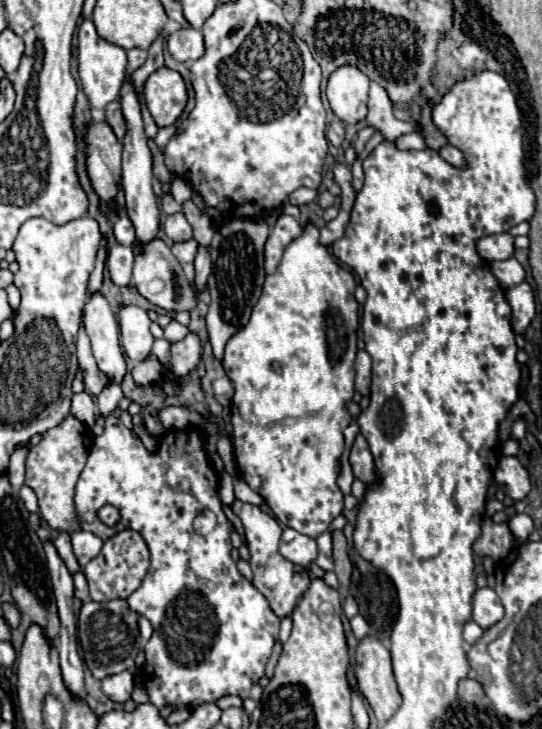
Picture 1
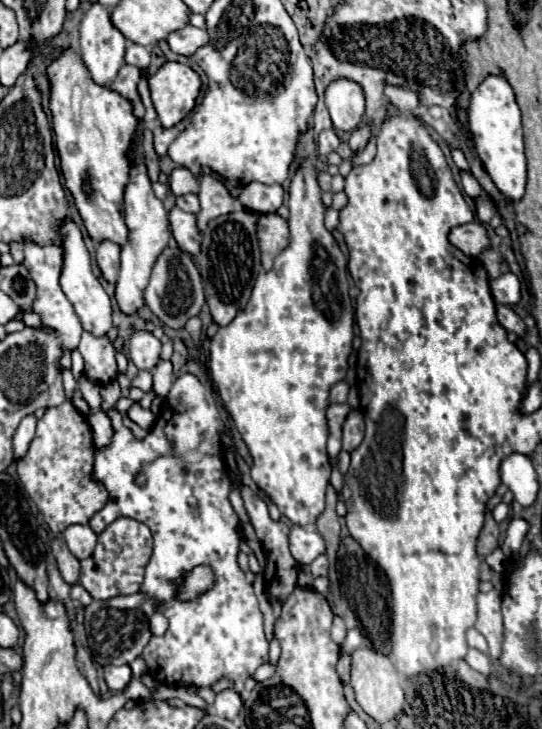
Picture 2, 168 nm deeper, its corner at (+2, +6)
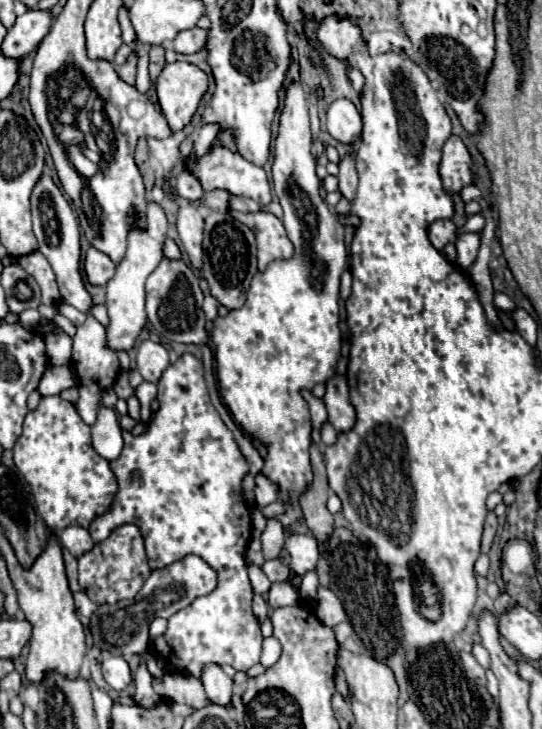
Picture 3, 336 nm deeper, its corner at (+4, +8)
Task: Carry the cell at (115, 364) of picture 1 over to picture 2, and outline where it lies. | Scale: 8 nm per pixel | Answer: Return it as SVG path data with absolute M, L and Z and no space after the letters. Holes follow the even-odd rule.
M65 221L59 229L59 235L63 237L63 271L61 271L61 289L67 295L67 299L73 303L81 325L85 331L93 333L95 337L103 337L107 335L107 331L113 327L113 319L111 319L111 299L105 293L101 281L95 277L93 269L91 269L91 257L87 253L87 247L83 243L81 231L75 227L75 223Z

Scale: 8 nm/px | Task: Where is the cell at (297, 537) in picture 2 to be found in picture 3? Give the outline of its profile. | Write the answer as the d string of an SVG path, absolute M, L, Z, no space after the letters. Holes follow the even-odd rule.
M291 533L283 545L281 559L299 577L313 571L319 559L315 537L309 533Z

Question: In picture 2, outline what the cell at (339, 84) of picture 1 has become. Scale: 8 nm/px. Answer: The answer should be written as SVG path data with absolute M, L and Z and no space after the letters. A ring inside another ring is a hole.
M335 79L325 91L325 105L329 107L335 129L351 131L365 115L365 93L355 81Z

